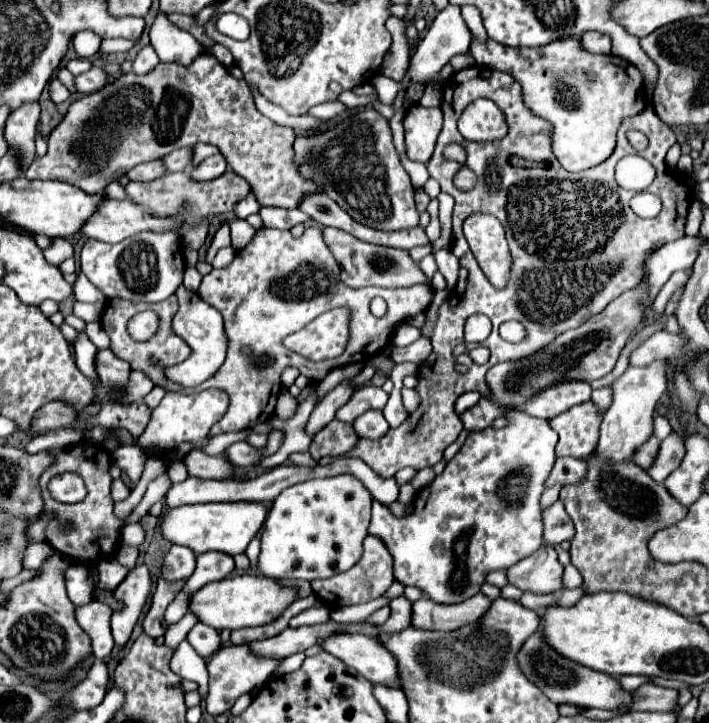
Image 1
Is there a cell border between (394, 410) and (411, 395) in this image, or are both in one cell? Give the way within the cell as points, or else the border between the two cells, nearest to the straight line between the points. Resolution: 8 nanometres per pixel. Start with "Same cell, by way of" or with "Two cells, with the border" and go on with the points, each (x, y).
Two cells, with the border (401, 394), (405, 409), (410, 414)

